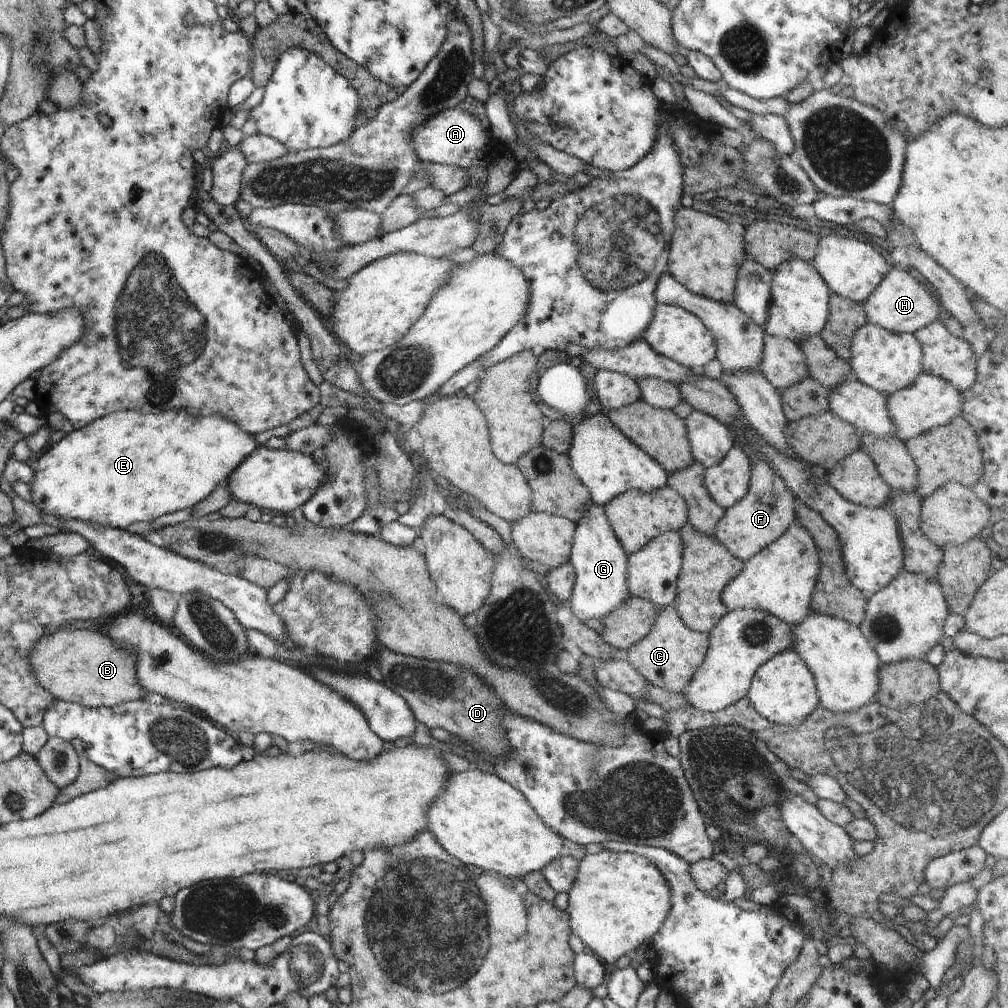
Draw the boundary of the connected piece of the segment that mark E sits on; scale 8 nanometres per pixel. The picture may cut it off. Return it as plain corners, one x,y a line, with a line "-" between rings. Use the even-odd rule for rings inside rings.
125,410
115,412
112,415
102,417
102,420
94,420
84,428
75,429
64,436
58,443
54,443
50,450
46,450
45,454
36,462
36,470
34,470
34,482
30,484
30,493
32,502
47,515
53,515
55,518
66,518
66,520
82,520
82,522
90,522
90,524
100,524
100,526
114,526
118,530
126,530
130,524
134,522
149,522
156,520
164,514
172,514
176,510
184,510
194,507
198,502
204,500
214,488
228,476
234,472
234,468
238,468
242,464
242,460
248,458
259,445
256,444
256,438
253,434
246,434
242,428
238,428
238,424
234,424
232,420
226,420
220,414
212,414
212,416
194,416
186,410
165,410
164,412
155,412
154,414
142,414
135,410

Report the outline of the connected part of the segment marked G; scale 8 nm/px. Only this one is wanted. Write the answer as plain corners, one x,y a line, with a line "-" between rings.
590,502
584,516
576,522
569,561
574,567
575,584
568,606
580,622
602,621
628,596
628,555
614,534
605,507

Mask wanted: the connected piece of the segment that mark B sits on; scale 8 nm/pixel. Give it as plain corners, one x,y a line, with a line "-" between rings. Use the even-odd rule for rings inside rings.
78,628
62,630
58,636
52,634
50,640
30,656
30,666
38,684
47,688
54,698
88,708
112,707
144,699
147,694
136,676
136,652
120,650
114,640
98,630

